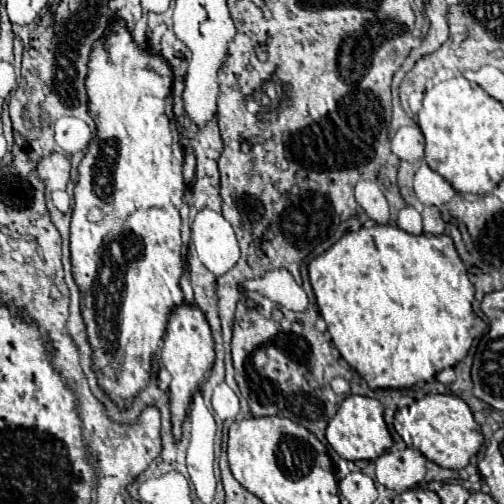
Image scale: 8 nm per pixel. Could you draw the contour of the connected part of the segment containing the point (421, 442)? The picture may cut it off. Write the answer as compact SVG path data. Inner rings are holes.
M426 395L411 406L398 410L395 414L394 429L404 440L406 447L420 449L426 459L440 467L462 469L480 451L484 435L480 425L474 421L468 405L456 395Z

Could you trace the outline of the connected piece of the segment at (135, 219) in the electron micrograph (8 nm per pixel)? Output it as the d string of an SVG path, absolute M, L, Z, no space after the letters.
M116 19L108 33L92 45L86 91L88 113L96 123L96 135L78 165L70 225L70 253L74 279L82 293L82 317L94 351L94 369L98 371L98 383L104 391L118 405L128 407L130 399L146 387L152 373L152 357L164 337L160 359L172 375L172 431L174 437L180 437L180 425L188 413L190 399L214 365L214 339L202 309L198 309L198 305L182 303L180 275L184 271L184 261L180 209L186 183L182 175L184 149L180 145L180 133L172 111L172 69L160 53L154 53L148 45L138 45L124 21Z

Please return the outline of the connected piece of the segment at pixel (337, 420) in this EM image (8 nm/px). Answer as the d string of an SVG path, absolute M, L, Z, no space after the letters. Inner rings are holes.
M348 395L340 403L338 413L328 423L326 439L332 445L332 449L348 461L356 461L356 459L374 461L376 457L380 457L380 453L384 453L392 447L390 433L384 423L384 417L382 417L382 403L376 399L370 399L370 397L362 397L362 395Z

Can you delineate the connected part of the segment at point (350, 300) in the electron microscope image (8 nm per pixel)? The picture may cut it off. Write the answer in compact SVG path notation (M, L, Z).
M388 223L386 225L360 227L358 231L346 233L328 251L324 251L314 261L310 261L308 273L310 273L310 283L312 283L312 289L314 289L314 295L316 295L320 315L328 325L328 333L332 337L334 347L340 351L342 359L364 377L364 381L368 383L370 389L408 389L408 387L416 387L416 385L424 385L424 383L432 381L438 371L442 371L446 367L454 367L456 363L460 363L466 357L472 341L487 328L486 323L472 309L474 285L470 283L466 267L464 267L462 259L458 257L456 247L454 247L454 243L448 235L428 235L428 233L410 235L410 233L402 231L400 227L388 225Z

